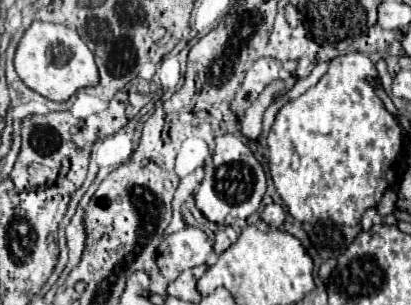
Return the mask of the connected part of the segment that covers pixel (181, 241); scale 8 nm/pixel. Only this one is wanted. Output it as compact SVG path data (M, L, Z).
M186 227L178 233L164 237L156 251L156 265L160 273L174 281L184 269L204 265L212 255L212 243L200 229Z

